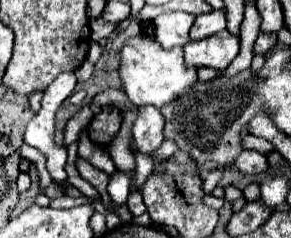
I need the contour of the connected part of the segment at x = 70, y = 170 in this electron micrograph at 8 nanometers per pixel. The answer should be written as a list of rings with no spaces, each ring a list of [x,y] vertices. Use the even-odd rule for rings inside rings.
[[[78,141],[69,145],[68,159],[65,166],[68,178],[67,181],[74,187],[76,187],[84,196],[92,198],[93,202],[100,202],[100,195],[98,191],[86,180],[84,180],[78,173],[75,162],[77,159]],[[96,198],[96,199],[93,199]]]

